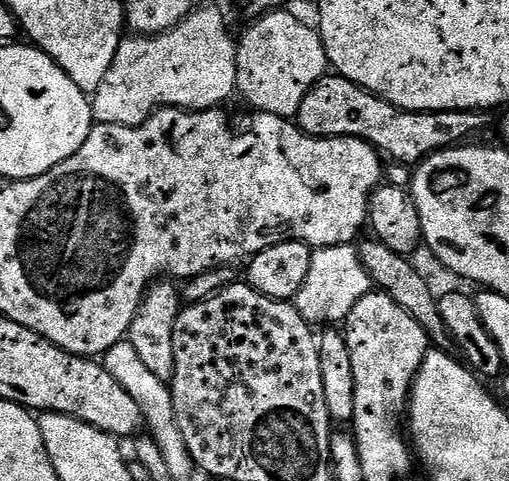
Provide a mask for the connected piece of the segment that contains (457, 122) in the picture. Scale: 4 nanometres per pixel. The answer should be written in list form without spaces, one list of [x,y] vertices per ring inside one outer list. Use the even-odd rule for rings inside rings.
[[[326,74],[303,98],[295,117],[298,128],[307,136],[350,136],[360,140],[368,140],[382,157],[394,160],[397,164],[409,164],[416,166],[426,160],[431,154],[442,152],[444,148],[456,148],[464,145],[468,136],[481,132],[489,124],[490,113],[468,112],[467,110],[439,110],[438,112],[404,112],[402,108],[396,108],[378,96],[372,96],[370,92],[358,84],[352,84],[347,78],[336,74]]]

